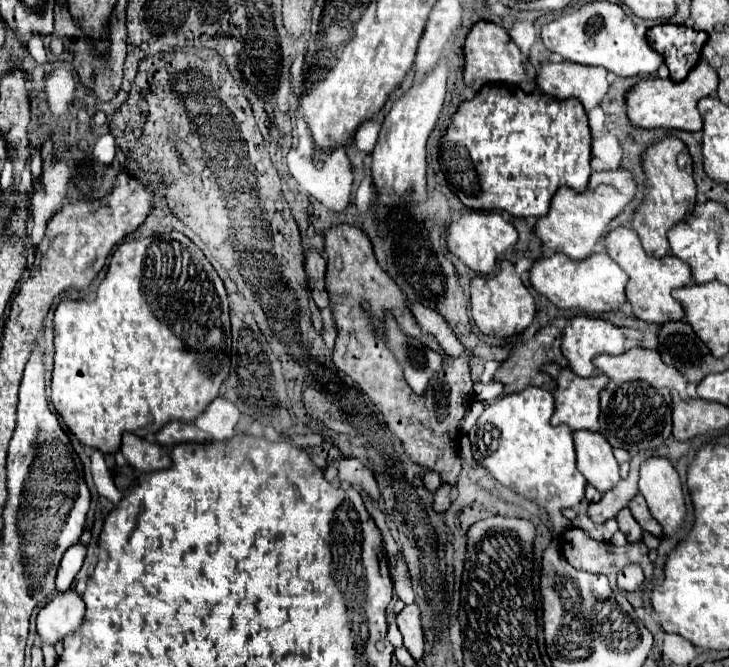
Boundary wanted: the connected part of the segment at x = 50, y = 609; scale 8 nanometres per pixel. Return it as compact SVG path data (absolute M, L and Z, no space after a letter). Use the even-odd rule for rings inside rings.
M75 590L55 594L37 614L37 634L43 644L55 646L83 624L85 604Z

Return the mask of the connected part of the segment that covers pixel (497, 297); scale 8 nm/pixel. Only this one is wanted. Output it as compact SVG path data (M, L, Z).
M507 260L501 262L499 274L489 276L475 276L471 280L471 314L477 328L487 336L515 336L521 334L535 318L535 300L531 292L521 282L515 266Z

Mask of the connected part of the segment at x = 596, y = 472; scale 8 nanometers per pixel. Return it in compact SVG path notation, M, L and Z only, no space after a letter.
M587 430L573 432L573 440L577 450L577 470L601 494L611 490L621 476L609 442L599 432Z

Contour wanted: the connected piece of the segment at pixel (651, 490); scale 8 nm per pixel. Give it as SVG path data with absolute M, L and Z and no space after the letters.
M649 458L641 464L641 478L639 478L639 492L645 496L647 506L653 514L653 518L661 524L663 532L667 536L675 534L685 518L687 518L687 506L685 506L685 496L683 496L683 488L681 488L681 480L679 474L675 472L673 464L667 458Z

